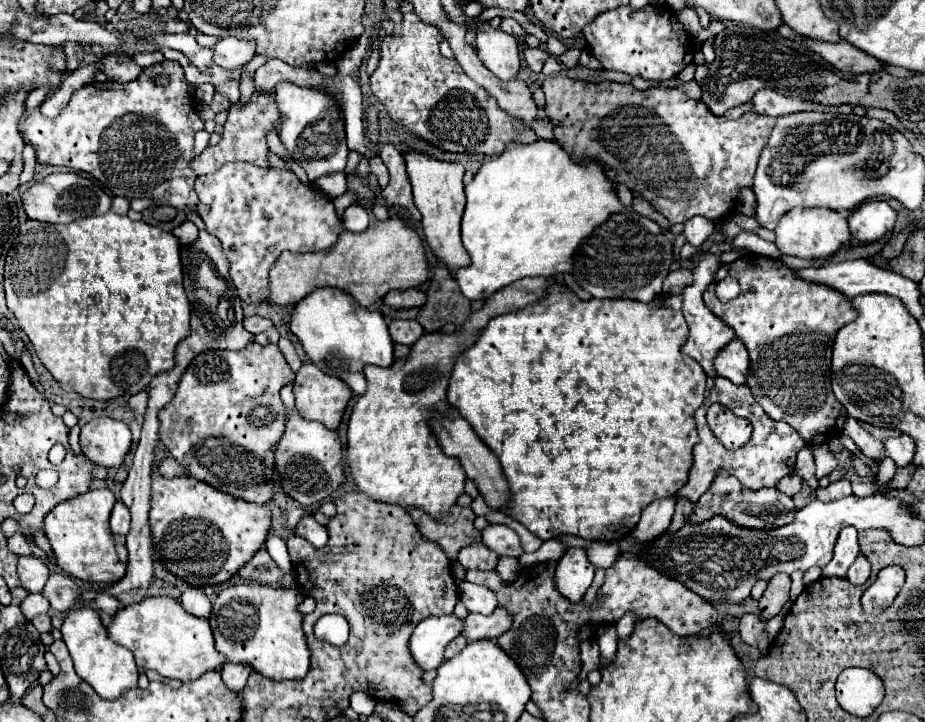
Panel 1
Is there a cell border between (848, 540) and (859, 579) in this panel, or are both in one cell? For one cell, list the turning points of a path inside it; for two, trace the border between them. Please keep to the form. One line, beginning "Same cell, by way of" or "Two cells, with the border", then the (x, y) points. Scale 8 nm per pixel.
Two cells, with the border (846, 578), (850, 566), (854, 564), (854, 562), (858, 559), (858, 556), (861, 553)

